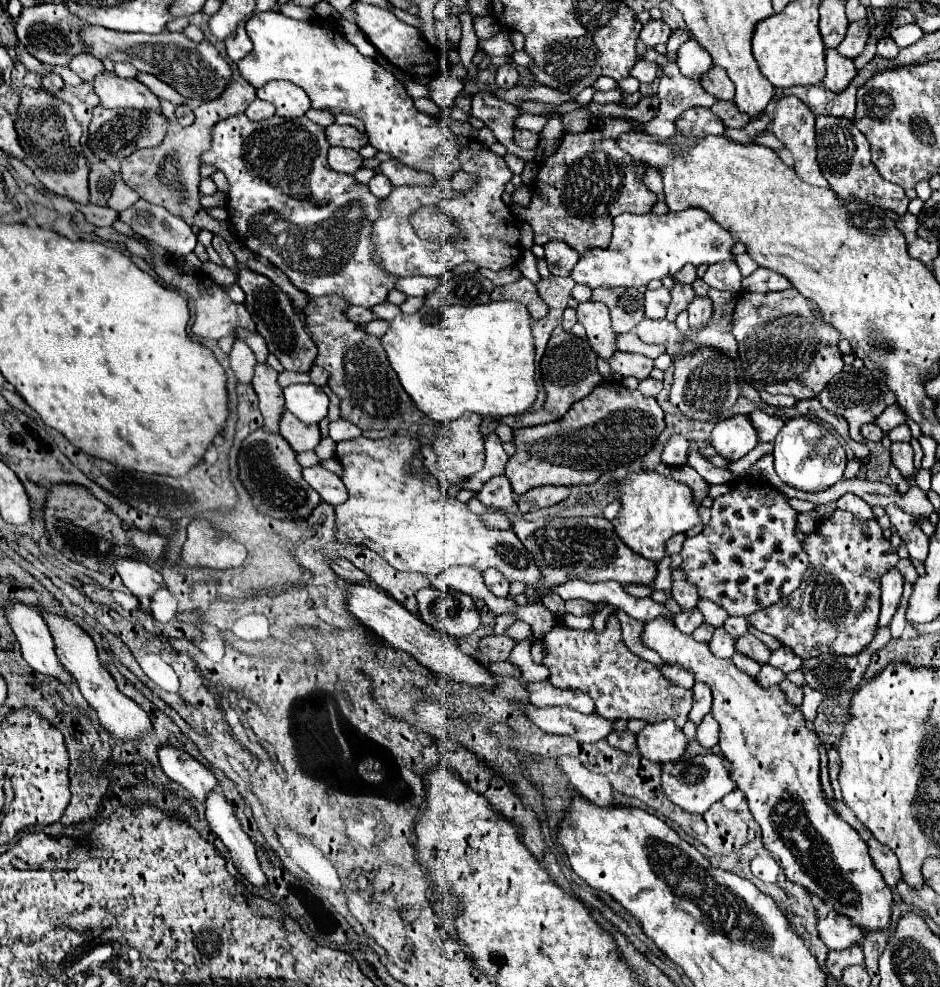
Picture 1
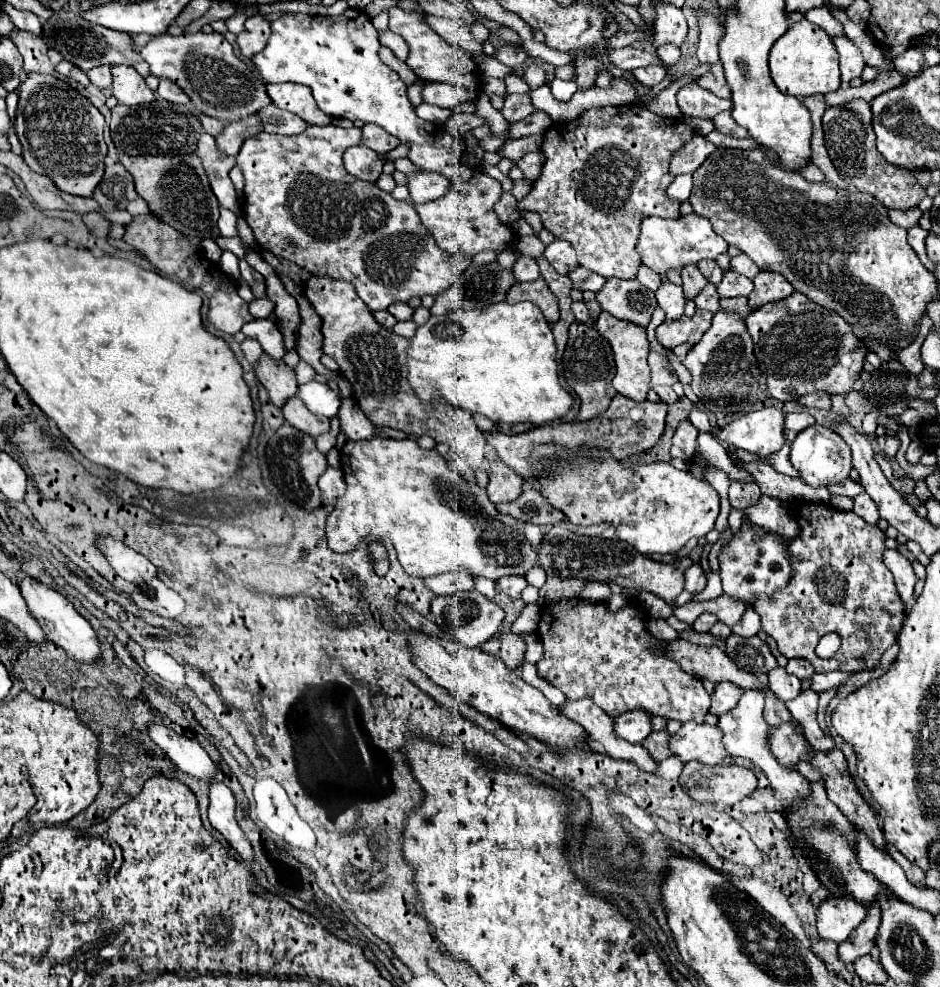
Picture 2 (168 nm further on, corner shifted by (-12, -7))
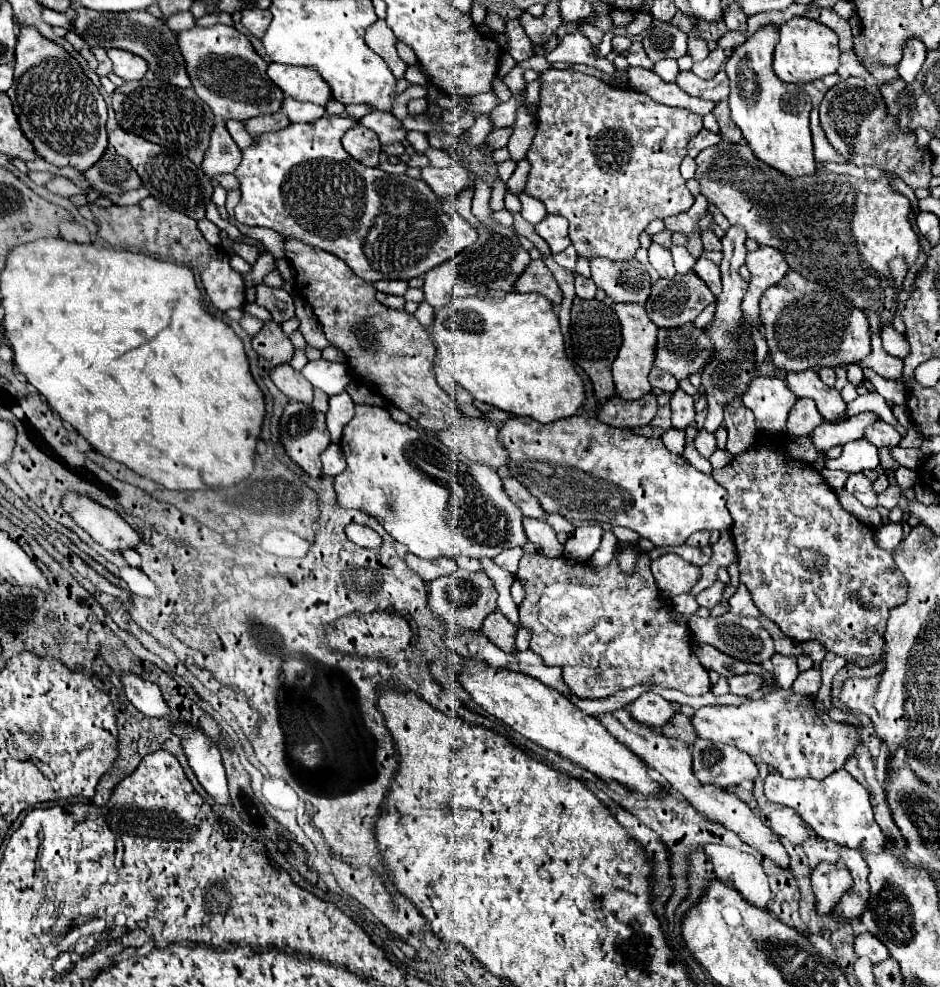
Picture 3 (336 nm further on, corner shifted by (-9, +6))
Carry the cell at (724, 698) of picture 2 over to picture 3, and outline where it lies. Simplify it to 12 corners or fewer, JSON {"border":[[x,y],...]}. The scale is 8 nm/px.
{"border":[[755,674],[727,678],[729,692],[749,696],[761,686]]}

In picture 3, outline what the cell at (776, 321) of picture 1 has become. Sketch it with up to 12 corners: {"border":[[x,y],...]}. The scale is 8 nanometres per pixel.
{"border":[[787,272],[759,300],[771,362],[841,368],[871,352],[865,312]]}

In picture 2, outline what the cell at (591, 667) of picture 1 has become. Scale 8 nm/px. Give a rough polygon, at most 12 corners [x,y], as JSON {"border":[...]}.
{"border":[[634,603],[542,607],[538,675],[610,717],[702,723],[710,695]]}

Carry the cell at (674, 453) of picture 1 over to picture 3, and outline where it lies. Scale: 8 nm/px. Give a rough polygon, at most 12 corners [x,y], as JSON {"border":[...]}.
{"border":[[671,394],[671,422],[687,430],[695,420],[693,398]]}

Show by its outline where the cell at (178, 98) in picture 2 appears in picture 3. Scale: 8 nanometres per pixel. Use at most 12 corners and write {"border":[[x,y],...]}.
{"border":[[75,6],[89,48],[141,56],[155,76],[189,88],[175,32],[149,12]]}

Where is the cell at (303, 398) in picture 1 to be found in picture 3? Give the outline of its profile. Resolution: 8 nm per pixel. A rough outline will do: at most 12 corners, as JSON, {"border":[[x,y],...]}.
{"border":[[323,358],[307,362],[301,374],[329,396],[351,382],[345,364]]}

